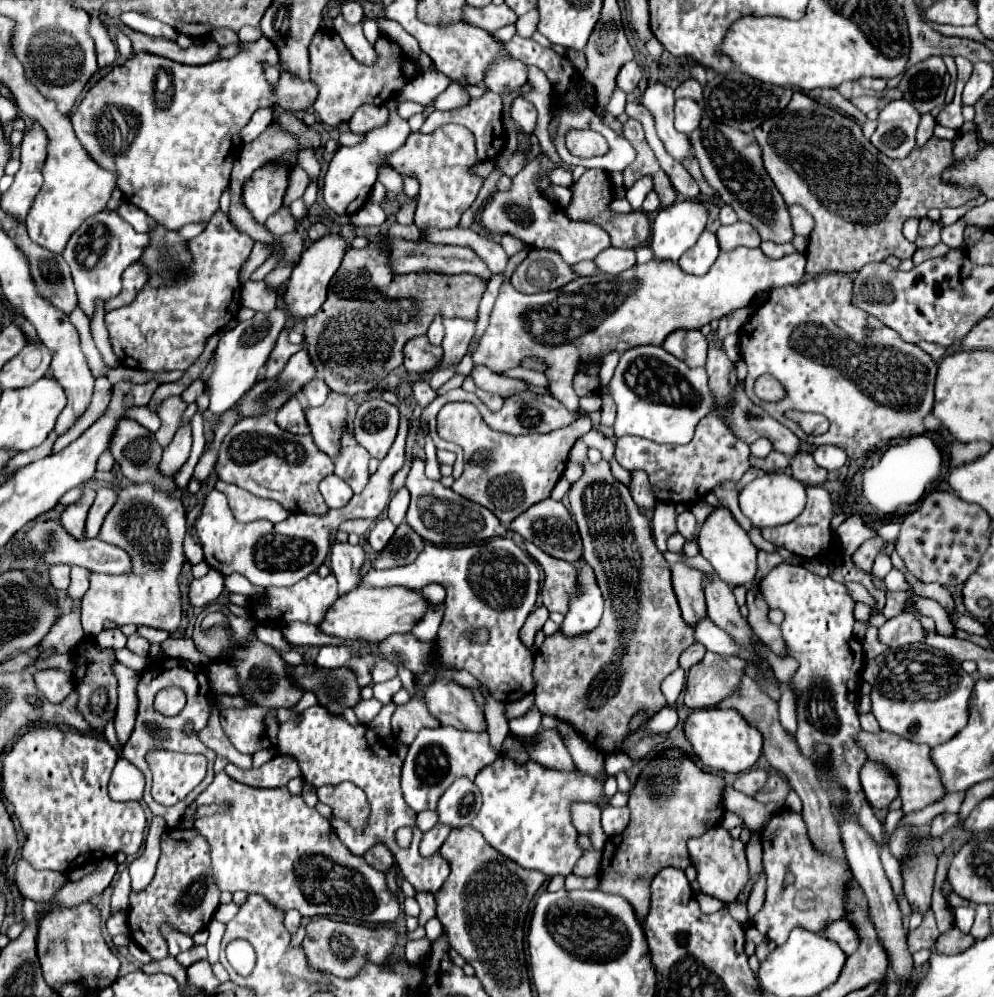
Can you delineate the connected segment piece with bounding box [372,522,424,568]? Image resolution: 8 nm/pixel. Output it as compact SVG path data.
M402 522L396 528L396 534L388 542L388 546L372 562L372 568L394 568L394 566L412 564L412 560L416 560L422 548L424 540L408 524Z

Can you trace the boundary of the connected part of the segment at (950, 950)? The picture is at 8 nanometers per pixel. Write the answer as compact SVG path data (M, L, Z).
M956 926L950 928L948 932L940 934L936 940L936 950L940 950L942 954L960 954L964 950L968 950L968 946L972 946L976 942L976 938L972 934L960 932Z

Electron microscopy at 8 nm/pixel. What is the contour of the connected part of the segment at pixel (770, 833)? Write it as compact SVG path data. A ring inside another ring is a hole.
M780 810L760 834L764 848L764 870L766 870L766 898L760 912L754 914L752 924L778 946L788 940L788 934L794 928L806 928L810 932L820 932L834 920L840 920L844 910L846 894L846 864L832 862L828 854L820 854L806 832L804 820L800 814L790 810ZM786 870L794 874L792 884L784 884Z

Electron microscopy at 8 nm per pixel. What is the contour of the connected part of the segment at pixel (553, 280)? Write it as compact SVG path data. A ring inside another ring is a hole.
M532 248L530 254L522 260L522 264L518 264L510 280L516 290L524 294L534 294L544 290L556 290L558 286L564 286L574 278L578 276L560 258L560 254L552 250ZM558 270L562 270L560 276L558 276Z

